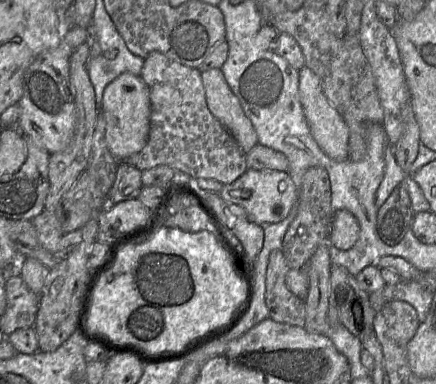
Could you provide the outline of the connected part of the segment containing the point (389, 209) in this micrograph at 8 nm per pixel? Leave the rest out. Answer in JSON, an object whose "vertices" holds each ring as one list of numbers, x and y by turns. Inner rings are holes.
{"vertices":[[406,179,396,187,377,211,377,232,385,244,396,245,408,231,414,212,406,189]]}

